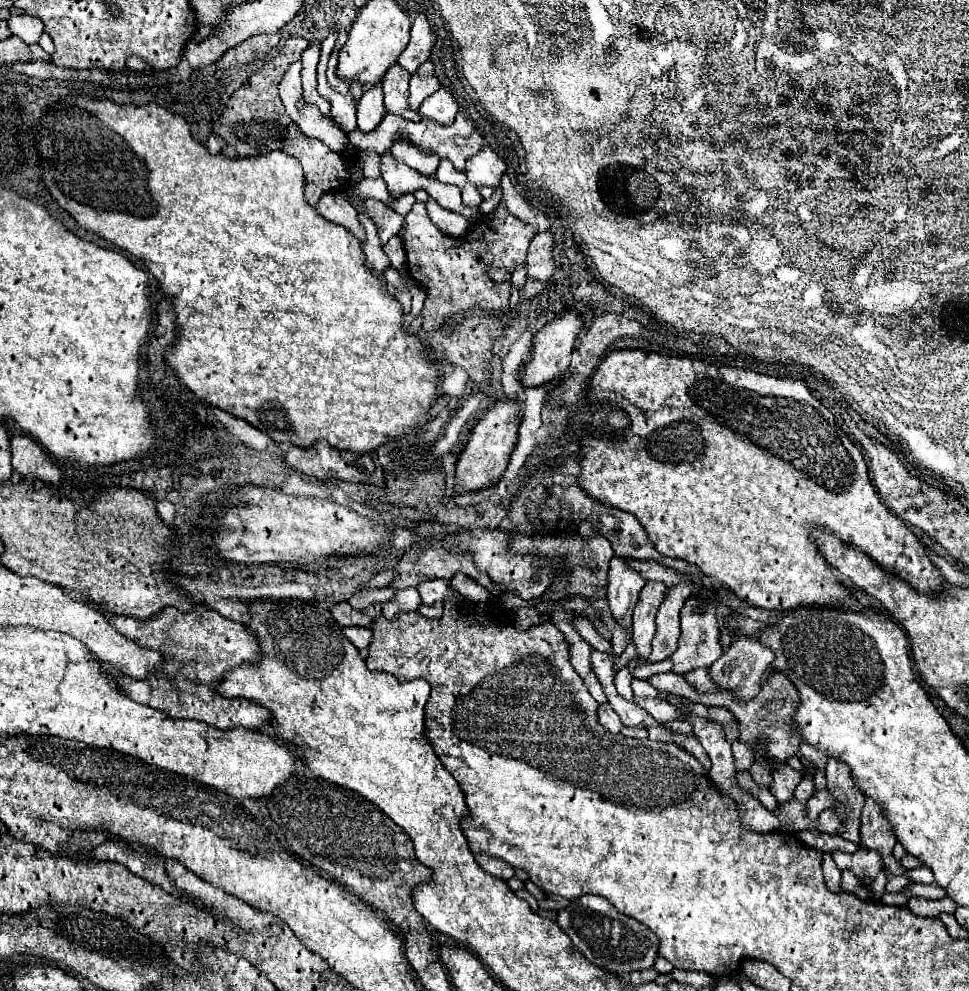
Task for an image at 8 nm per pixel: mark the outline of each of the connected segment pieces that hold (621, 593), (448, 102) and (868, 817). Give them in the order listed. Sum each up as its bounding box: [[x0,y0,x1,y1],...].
[[608,556,646,626],[420,88,458,124],[860,798,904,876]]

